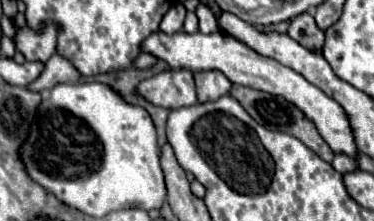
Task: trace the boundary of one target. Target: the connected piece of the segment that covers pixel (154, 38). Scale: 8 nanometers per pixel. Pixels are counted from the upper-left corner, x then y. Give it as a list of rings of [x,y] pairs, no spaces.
[[[155,31],[143,41],[141,51],[165,61],[171,69],[189,69],[193,73],[215,71],[217,69],[223,75],[227,75],[227,79],[231,83],[245,85],[245,87],[251,87],[251,89],[259,89],[259,91],[265,91],[265,93],[271,93],[271,95],[281,95],[289,103],[293,103],[299,111],[303,111],[303,115],[307,115],[307,119],[311,119],[315,123],[319,135],[327,141],[327,145],[333,149],[333,153],[347,153],[349,157],[353,157],[357,153],[347,115],[343,113],[343,109],[337,101],[327,97],[319,87],[309,83],[303,75],[295,73],[293,69],[281,65],[275,59],[269,59],[269,57],[263,57],[263,55],[255,53],[247,45],[243,45],[237,39],[233,39],[231,35],[227,35],[225,31],[217,31],[217,33],[211,33],[211,35],[199,33],[199,31],[193,33],[193,35],[183,33],[183,31],[173,33],[173,35]]]

